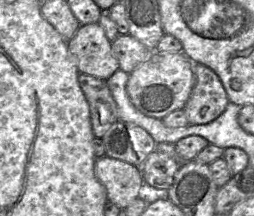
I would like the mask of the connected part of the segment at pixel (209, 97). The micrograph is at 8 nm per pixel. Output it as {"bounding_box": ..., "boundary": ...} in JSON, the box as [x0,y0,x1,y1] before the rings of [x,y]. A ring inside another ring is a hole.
{"bounding_box":[183,63,230,125],"boundary":[[[194,63],[194,76],[195,84],[183,110],[190,125],[208,124],[224,112],[230,100],[212,69]]]}

